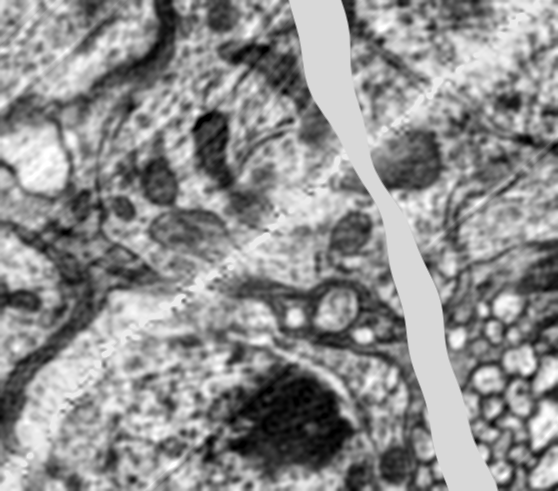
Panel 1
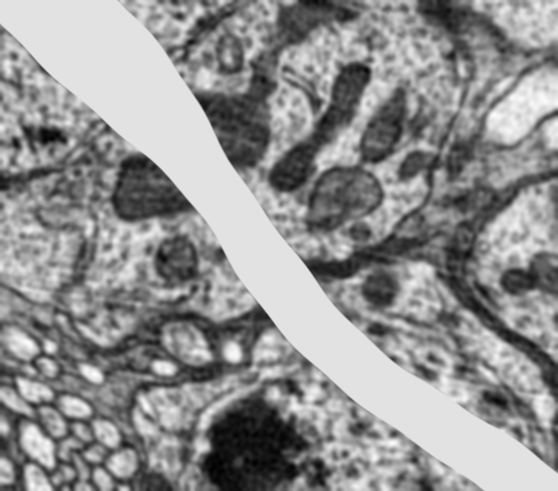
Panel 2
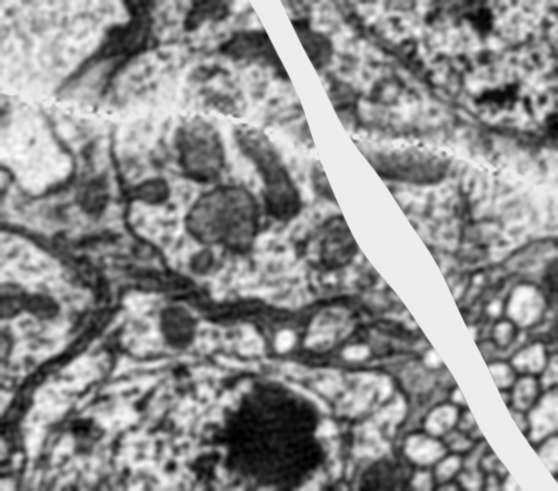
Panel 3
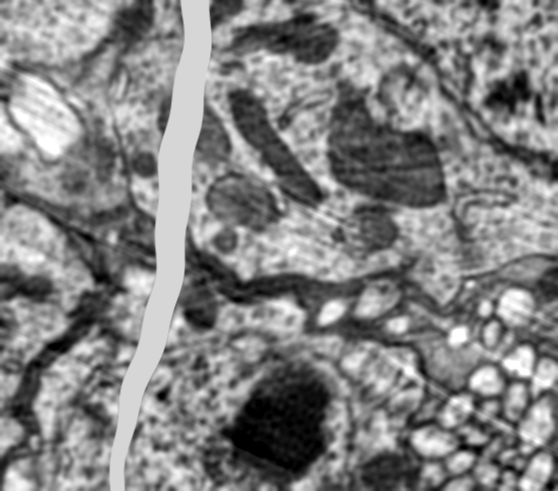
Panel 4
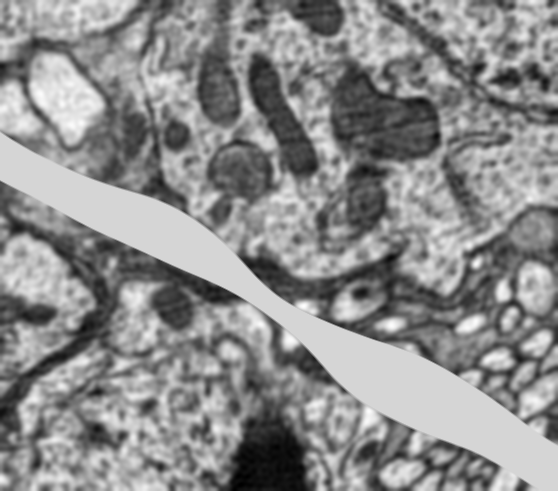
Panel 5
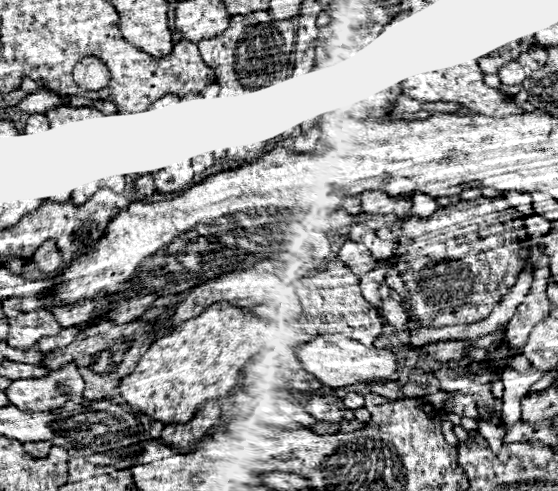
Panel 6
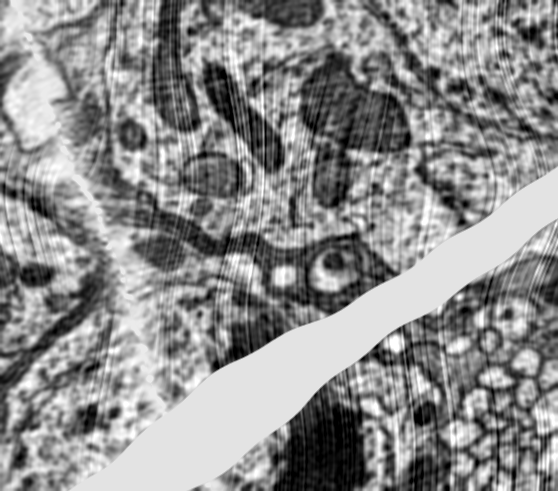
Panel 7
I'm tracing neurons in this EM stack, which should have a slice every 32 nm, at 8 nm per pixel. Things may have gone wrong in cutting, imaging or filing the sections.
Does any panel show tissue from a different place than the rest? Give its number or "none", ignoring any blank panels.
6

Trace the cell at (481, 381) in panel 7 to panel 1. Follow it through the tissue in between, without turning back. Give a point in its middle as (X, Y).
(489, 380)

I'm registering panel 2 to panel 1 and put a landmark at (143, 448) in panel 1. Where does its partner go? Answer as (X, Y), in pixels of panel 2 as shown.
(387, 470)

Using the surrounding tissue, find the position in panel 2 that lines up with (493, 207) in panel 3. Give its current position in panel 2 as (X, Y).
(53, 252)

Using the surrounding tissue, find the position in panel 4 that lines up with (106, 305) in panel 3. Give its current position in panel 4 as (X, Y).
(107, 288)

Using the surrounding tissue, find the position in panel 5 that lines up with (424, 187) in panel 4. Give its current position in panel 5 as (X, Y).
(418, 139)

